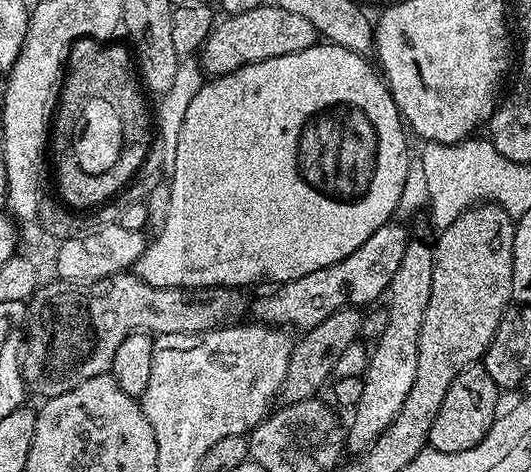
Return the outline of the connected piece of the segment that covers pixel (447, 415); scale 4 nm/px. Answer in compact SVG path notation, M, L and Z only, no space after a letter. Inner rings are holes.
M484 365L468 366L455 380L451 380L451 388L447 388L447 396L443 396L443 404L439 404L439 412L435 416L435 424L431 424L428 445L439 452L467 452L467 448L475 448L487 436L491 424L499 417L497 410L497 394L499 387L495 380L485 371Z

